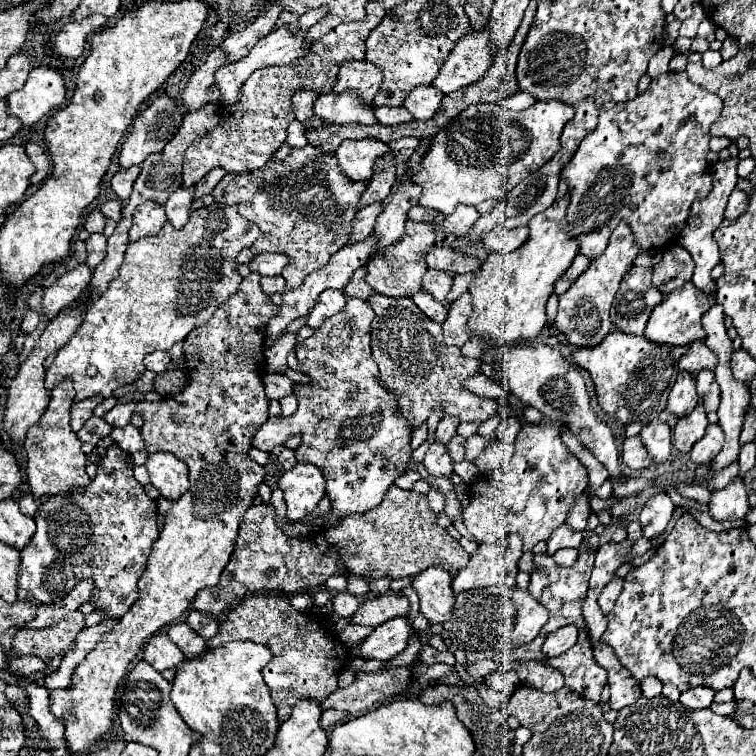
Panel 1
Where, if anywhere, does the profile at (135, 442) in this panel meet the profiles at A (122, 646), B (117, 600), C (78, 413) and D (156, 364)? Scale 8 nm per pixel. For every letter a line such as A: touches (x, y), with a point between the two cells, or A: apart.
A: touches (143, 438)
B: touches (121, 448)
C: apart
D: apart

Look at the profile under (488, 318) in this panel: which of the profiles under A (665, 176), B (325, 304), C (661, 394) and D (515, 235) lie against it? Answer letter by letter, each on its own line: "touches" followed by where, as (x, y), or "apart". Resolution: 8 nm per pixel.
A: touches (567, 224)
B: apart
C: touches (545, 309)
D: touches (524, 241)

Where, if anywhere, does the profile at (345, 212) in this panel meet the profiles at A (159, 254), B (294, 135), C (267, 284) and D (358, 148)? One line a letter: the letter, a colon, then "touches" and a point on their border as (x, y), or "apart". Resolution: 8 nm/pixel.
A: touches (244, 218)
B: touches (299, 146)
C: touches (284, 280)
D: touches (346, 173)

